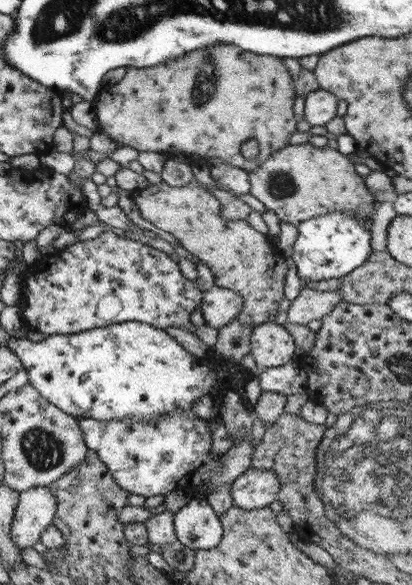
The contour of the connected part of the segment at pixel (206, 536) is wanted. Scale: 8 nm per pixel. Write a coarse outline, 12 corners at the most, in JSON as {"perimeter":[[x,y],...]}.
{"perimeter":[[206,498],[174,514],[181,545],[215,549],[224,531]]}

